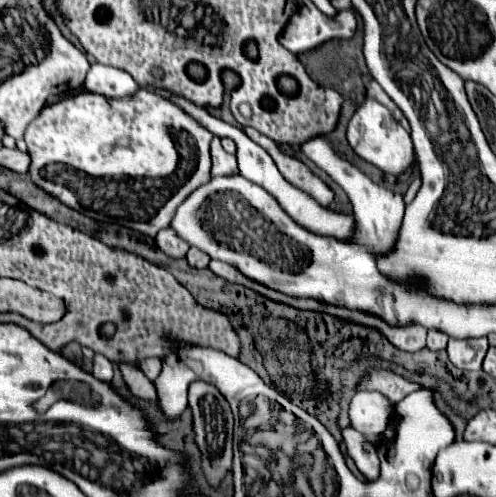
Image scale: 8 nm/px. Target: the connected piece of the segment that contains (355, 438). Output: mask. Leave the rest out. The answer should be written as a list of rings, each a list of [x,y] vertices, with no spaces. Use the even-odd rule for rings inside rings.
[[[354,427],[342,429],[342,437],[344,437],[344,443],[346,443],[346,451],[354,459],[360,473],[366,479],[378,479],[380,459],[376,455],[376,447],[370,441],[366,441],[366,437],[360,431],[356,431]]]

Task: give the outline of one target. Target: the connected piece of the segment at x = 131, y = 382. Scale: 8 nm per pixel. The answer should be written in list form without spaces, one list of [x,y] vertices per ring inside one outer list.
[[[118,363],[122,377],[130,389],[130,393],[138,399],[156,401],[156,387],[154,383],[142,373],[142,369],[136,363]]]

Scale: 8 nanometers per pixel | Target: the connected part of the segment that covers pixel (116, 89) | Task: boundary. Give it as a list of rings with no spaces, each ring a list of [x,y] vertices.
[[[94,63],[86,75],[84,89],[104,97],[122,97],[122,95],[134,95],[140,87],[126,71]]]

